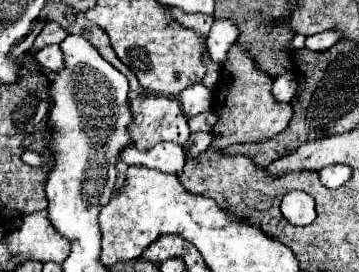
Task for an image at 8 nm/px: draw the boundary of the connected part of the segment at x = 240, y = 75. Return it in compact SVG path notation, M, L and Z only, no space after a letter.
M234 44L228 50L228 58L222 66L220 86L216 86L216 90L212 90L214 92L212 110L218 116L218 120L212 128L214 142L210 144L210 148L226 150L232 144L262 142L262 140L274 138L280 130L284 130L288 126L288 122L292 120L294 112L292 112L290 104L276 102L274 96L270 94L270 88L272 88L272 78L264 76L264 72L260 72L254 66L254 62L246 56L244 48Z

